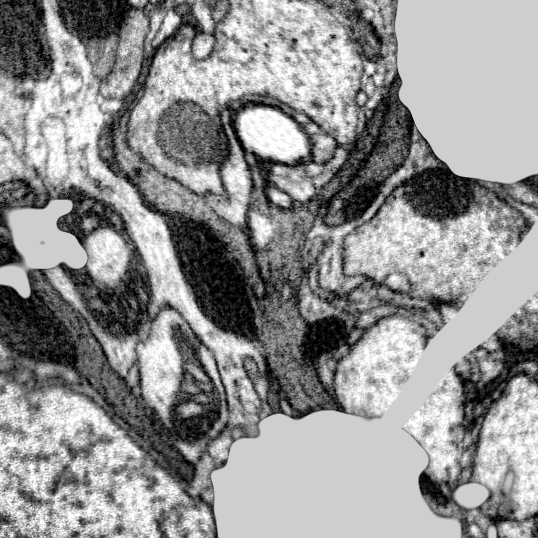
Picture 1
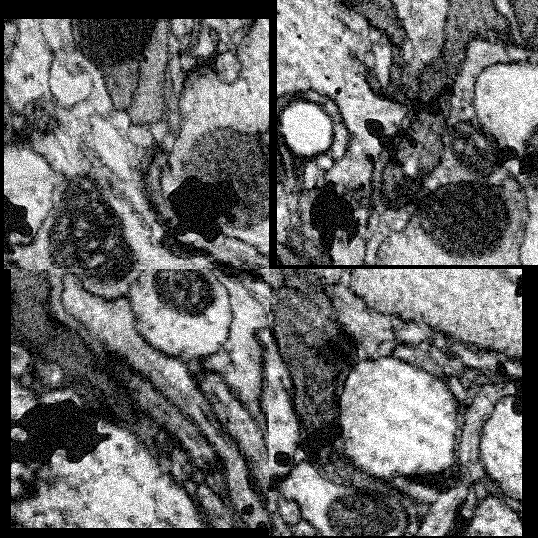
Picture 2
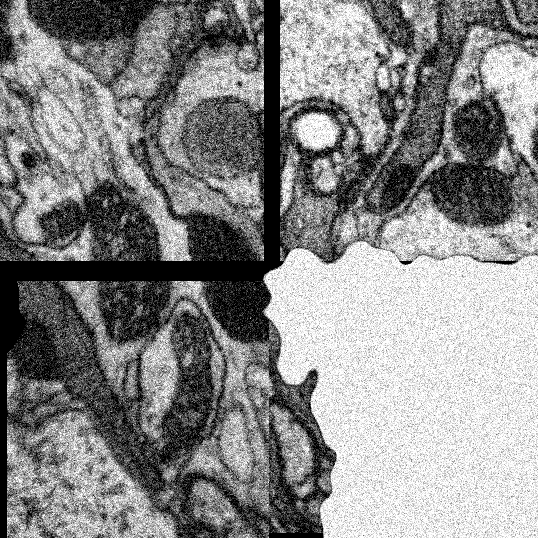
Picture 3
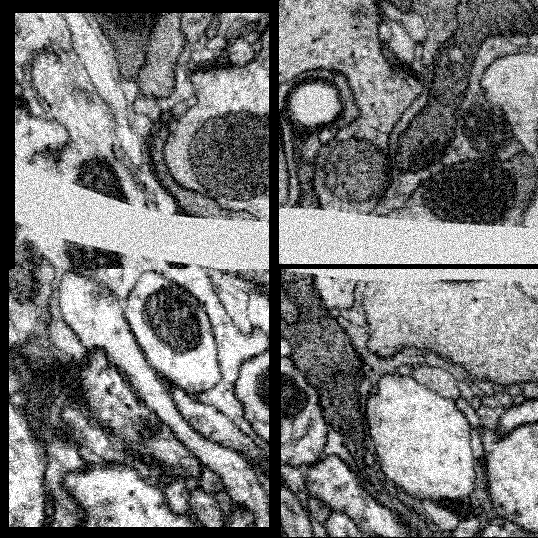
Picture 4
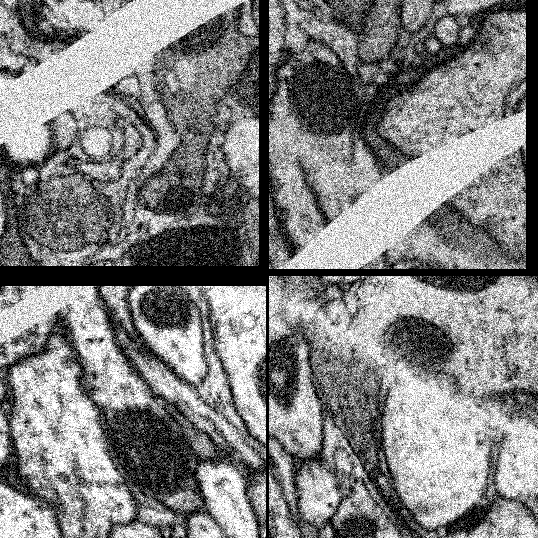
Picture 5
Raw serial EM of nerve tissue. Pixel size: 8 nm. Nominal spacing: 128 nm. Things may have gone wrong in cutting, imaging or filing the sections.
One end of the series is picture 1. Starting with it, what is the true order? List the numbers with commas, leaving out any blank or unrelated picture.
1, 3, 2, 4, 5

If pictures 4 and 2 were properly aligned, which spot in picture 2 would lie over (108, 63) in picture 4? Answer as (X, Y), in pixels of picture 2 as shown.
(101, 93)

